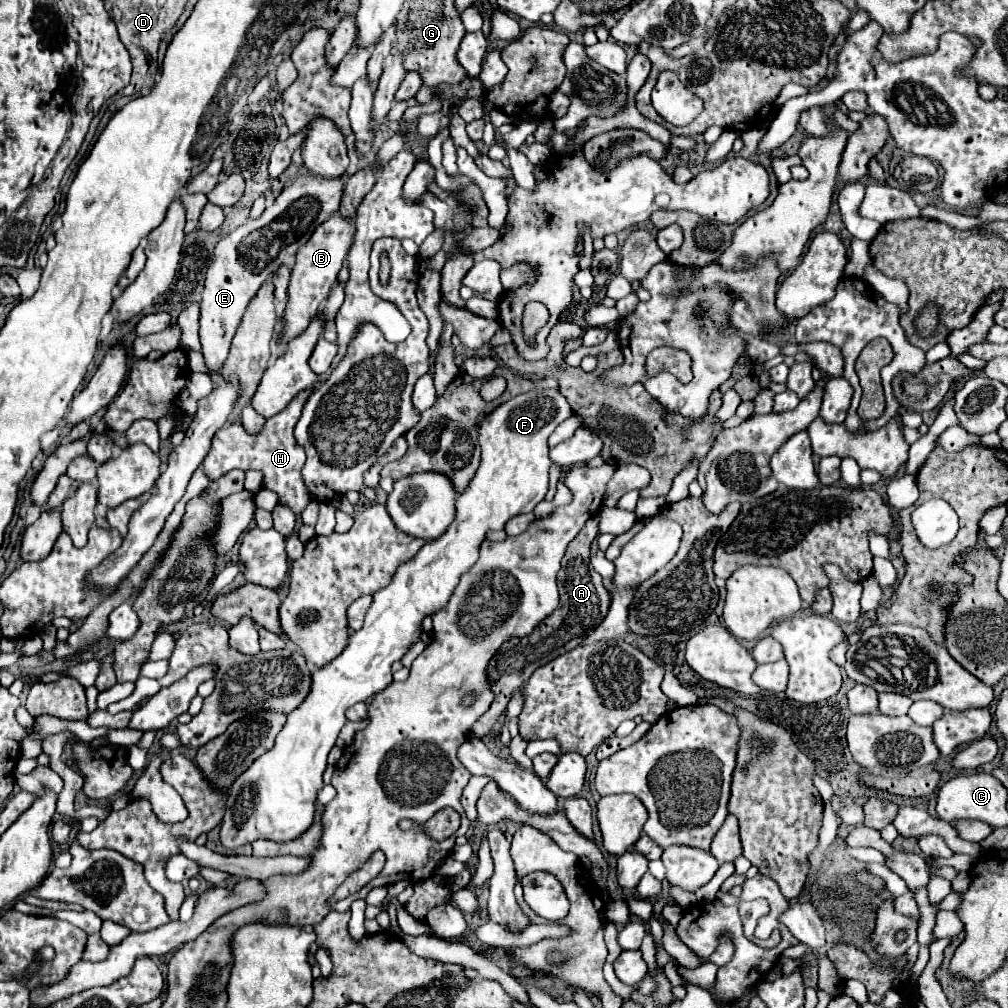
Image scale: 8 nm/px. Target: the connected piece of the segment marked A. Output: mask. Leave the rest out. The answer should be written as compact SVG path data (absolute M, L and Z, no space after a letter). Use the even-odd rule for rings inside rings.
M590 518L584 524L584 528L578 532L578 536L572 540L570 548L562 558L562 568L558 570L558 592L560 592L562 614L550 614L526 638L512 638L504 642L498 654L494 654L494 658L490 660L488 682L490 682L490 690L494 692L494 700L488 712L474 724L472 734L476 738L482 738L484 734L490 732L492 724L506 710L506 704L510 702L512 694L518 688L522 688L522 684L530 678L530 674L538 666L544 666L546 662L552 662L560 654L572 650L576 646L576 640L590 634L590 630L594 630L594 626L598 626L606 616L610 606L610 594L602 584L602 576L596 574L594 568L590 566L590 544L596 536L598 536L598 518Z

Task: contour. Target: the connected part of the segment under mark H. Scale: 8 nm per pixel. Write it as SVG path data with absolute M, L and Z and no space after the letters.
M310 392L298 394L298 398L294 398L294 402L290 402L290 406L286 410L282 410L280 414L266 420L266 426L258 436L246 434L240 422L234 422L230 426L226 424L224 428L220 428L216 432L216 436L212 440L212 448L210 448L210 452L204 460L206 476L210 480L216 480L216 478L220 478L222 474L226 474L228 470L234 470L234 468L260 470L264 474L262 484L278 494L280 504L286 504L288 508L292 508L292 512L300 514L310 502L310 492L306 490L306 484L304 484L302 474L300 474L304 460L306 460L306 454L304 454L302 446L296 444L292 432L294 432L294 426L300 418L302 406L304 406L308 396L310 396Z

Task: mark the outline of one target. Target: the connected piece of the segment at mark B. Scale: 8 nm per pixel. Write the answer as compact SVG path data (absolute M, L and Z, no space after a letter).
M336 214L336 216L328 218L326 222L322 222L322 226L318 226L318 230L314 230L312 238L298 250L296 264L292 268L290 286L288 286L288 304L284 310L284 328L282 328L284 344L290 338L298 336L302 330L306 330L306 326L318 312L320 304L326 300L330 286L336 282L336 276L344 266L344 258L354 240L354 232L356 232L356 228L354 228L352 220Z

